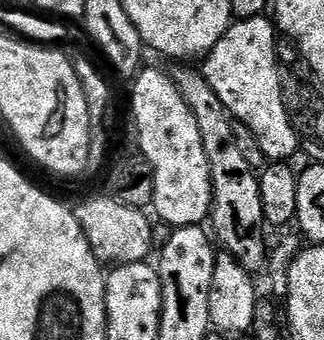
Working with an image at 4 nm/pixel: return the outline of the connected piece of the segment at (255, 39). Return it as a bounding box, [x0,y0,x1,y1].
[202,17,300,163]

